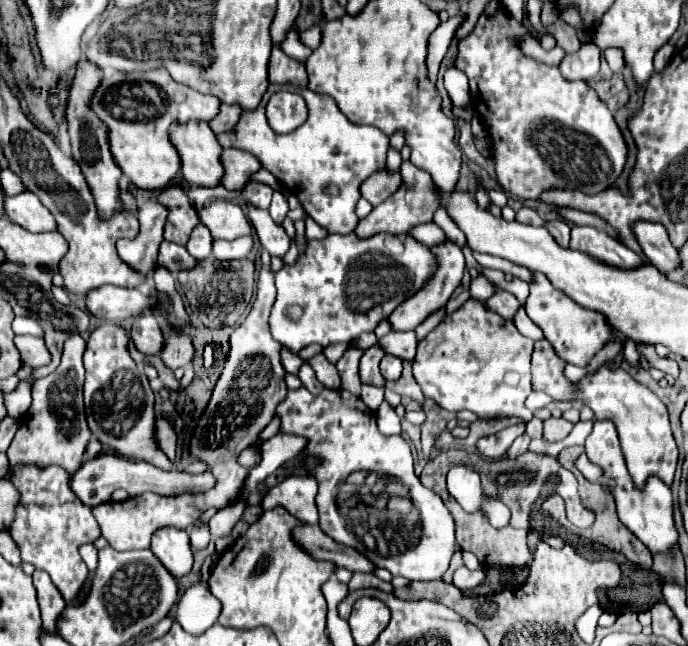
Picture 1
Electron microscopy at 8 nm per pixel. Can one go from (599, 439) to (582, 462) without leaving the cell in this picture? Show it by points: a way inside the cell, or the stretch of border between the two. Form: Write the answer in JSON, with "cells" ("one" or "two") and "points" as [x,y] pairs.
{"cells":"two","points":[[585,453],[588,455],[590,462],[593,462],[595,465],[598,465],[604,471],[605,482]]}

